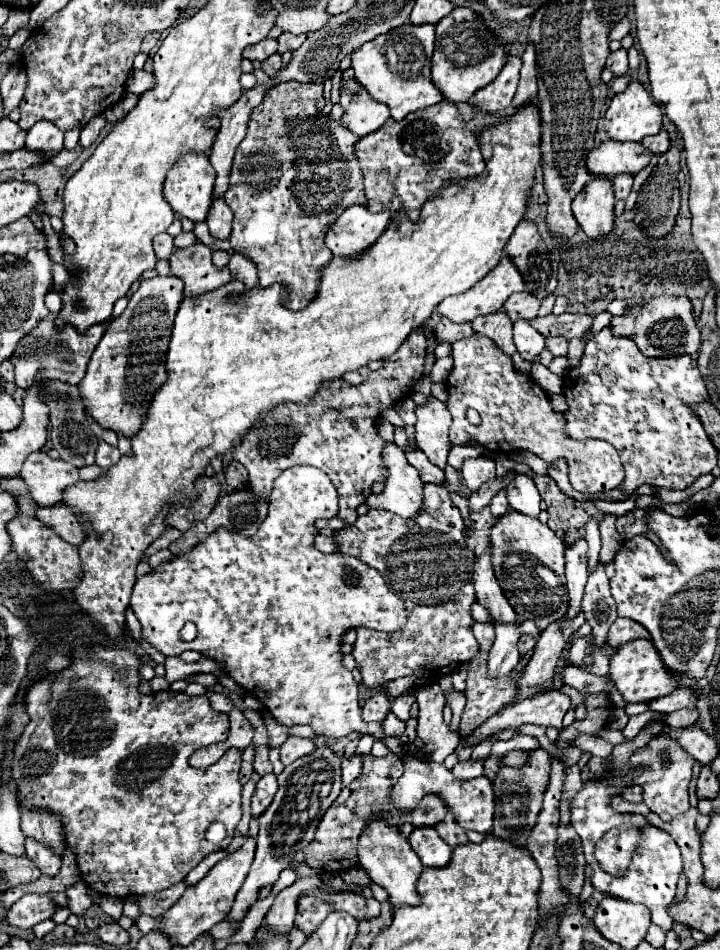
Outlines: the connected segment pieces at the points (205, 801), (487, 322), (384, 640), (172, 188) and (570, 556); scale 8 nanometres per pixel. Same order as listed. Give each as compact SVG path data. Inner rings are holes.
M96 648L94 654L78 654L74 658L74 664L44 676L40 682L32 684L32 688L26 692L26 704L28 704L28 714L30 714L30 722L22 734L22 738L18 740L18 744L14 746L14 758L12 758L12 766L14 766L14 780L18 784L18 792L22 802L28 808L44 808L50 810L54 814L58 814L62 818L62 834L66 836L66 842L70 844L70 848L76 852L78 856L78 868L82 872L84 882L94 888L98 894L106 894L106 896L118 896L118 898L126 898L126 896L146 896L146 894L154 894L158 890L164 890L172 884L178 884L180 880L186 878L186 874L210 852L216 850L224 850L232 836L234 836L234 828L240 822L242 810L240 810L240 790L242 784L238 780L238 772L240 772L240 750L226 750L226 754L220 758L220 762L208 766L206 770L202 768L192 768L188 764L188 758L208 746L208 744L218 744L222 740L228 738L228 714L216 712L210 706L210 700L206 696L188 696L184 692L156 692L156 694L140 694L138 686L141 678L138 674L138 668L142 665L140 658L134 652L128 650L112 650L112 648ZM212 822L222 822L226 826L226 838L220 844L210 844L206 840L206 830Z
M504 310L474 318L472 326L478 334L486 334L488 338L492 338L508 356L516 352L516 346L512 342L512 320L508 318L508 314L504 314Z
M424 484L422 510L420 514L416 514L416 518L400 518L398 514L392 514L388 510L368 510L364 516L358 516L358 520L352 526L342 528L334 534L338 552L356 556L364 564L384 574L388 588L404 600L408 612L408 622L402 630L396 630L394 634L356 628L358 638L354 642L352 656L362 674L362 682L368 688L384 688L392 696L400 696L404 690L432 684L438 678L452 674L460 664L468 664L478 654L478 642L470 632L470 626L474 622L470 606L476 600L472 586L472 570L476 556L466 546L464 530L464 518L460 510L452 504L448 490L442 486Z
M184 154L168 172L164 182L164 198L172 206L172 210L192 222L202 222L208 216L212 198L214 198L214 182L216 172L206 154Z
M584 538L572 542L572 546L566 546L564 558L566 558L566 588L570 594L570 608L568 618L574 618L580 612L582 592L584 584L588 580L588 542Z

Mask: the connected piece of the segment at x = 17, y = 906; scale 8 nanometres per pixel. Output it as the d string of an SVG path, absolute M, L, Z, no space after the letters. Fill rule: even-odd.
M50 892L46 894L24 894L8 910L8 924L18 928L32 928L34 924L50 918L56 912L58 904L52 900Z

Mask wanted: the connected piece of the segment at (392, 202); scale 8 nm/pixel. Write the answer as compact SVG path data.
M452 102L412 112L402 122L388 118L380 130L358 140L356 156L364 174L368 210L380 212L388 208L396 216L400 206L404 206L414 222L420 216L422 204L448 186L448 180L478 176L484 170L476 134L468 130Z

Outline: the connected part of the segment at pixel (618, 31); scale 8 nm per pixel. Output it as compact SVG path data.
M622 18L620 22L616 22L612 28L610 28L610 40L622 40L626 34L630 32L630 22L628 18Z

